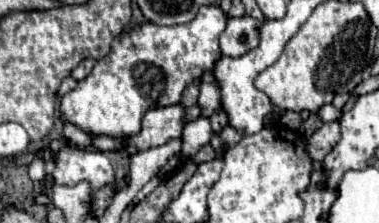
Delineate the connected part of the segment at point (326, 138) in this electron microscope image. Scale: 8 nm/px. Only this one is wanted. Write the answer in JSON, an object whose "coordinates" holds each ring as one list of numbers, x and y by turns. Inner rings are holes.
{"coordinates":[[327,122,323,124,309,140,307,140,307,150,311,154,313,160,321,162,331,150,333,146,341,140,341,132,339,132,339,122]]}

